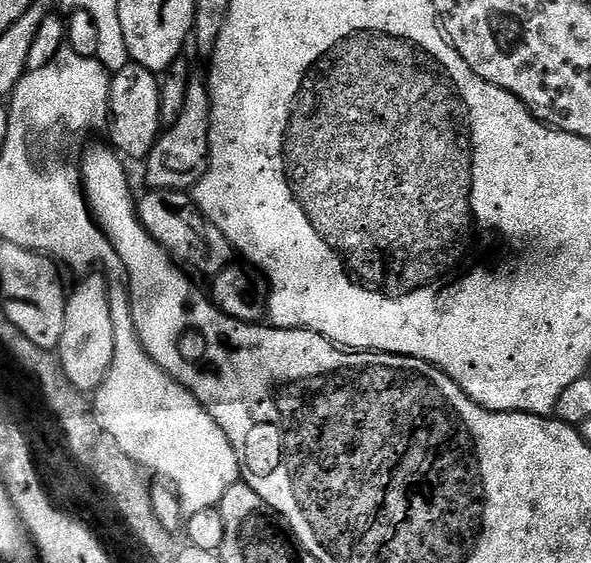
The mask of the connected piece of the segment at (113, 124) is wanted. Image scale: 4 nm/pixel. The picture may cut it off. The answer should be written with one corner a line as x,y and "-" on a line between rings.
130,61
129,66
112,75
109,84
107,135
109,134
110,140
108,141
112,149
126,159
144,160
148,158
154,144
163,133
160,114
161,85
158,75
134,61

